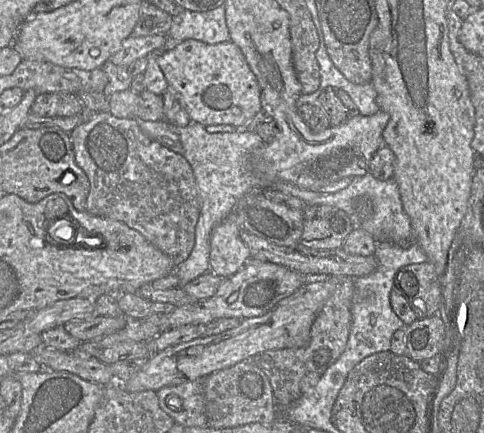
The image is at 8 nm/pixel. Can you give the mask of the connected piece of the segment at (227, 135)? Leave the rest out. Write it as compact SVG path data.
M191 120L188 125L183 127L176 125L170 126L180 137L184 149L183 156L193 170L200 196L200 213L195 228L194 247L187 259L176 266L174 271L179 279L179 287L181 287L209 271L210 238L214 228L232 213L237 203L244 196L253 191L266 191L267 188L273 185L262 183L250 169L249 156L251 152L265 143L256 132L237 128L235 132L209 133L204 125Z

